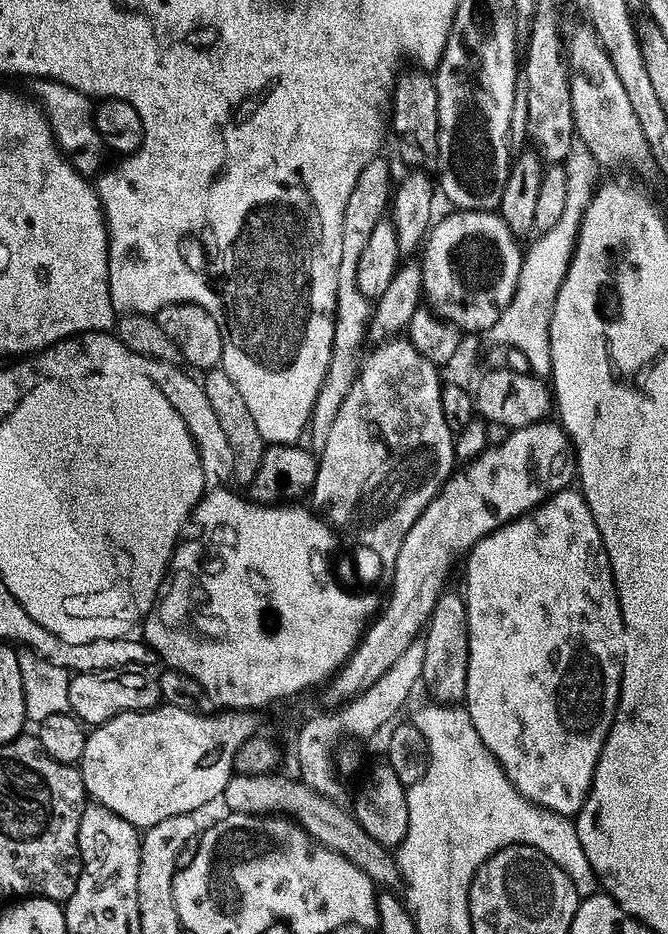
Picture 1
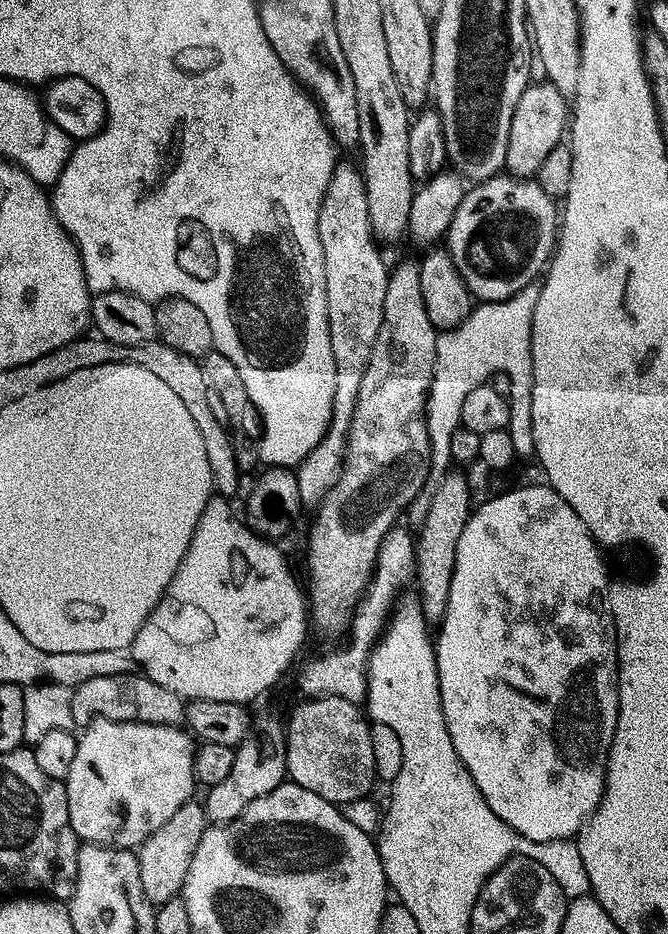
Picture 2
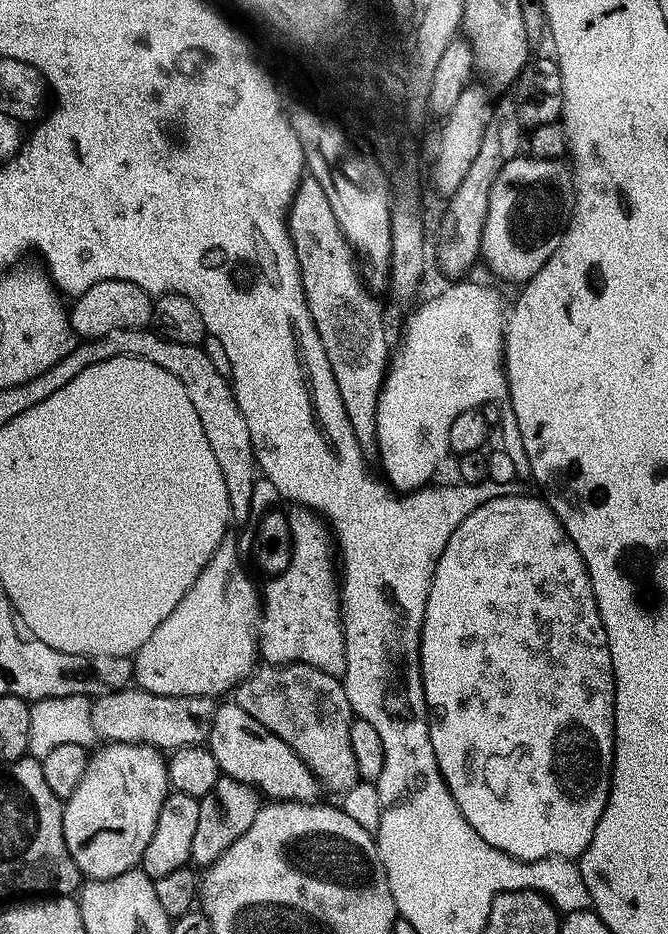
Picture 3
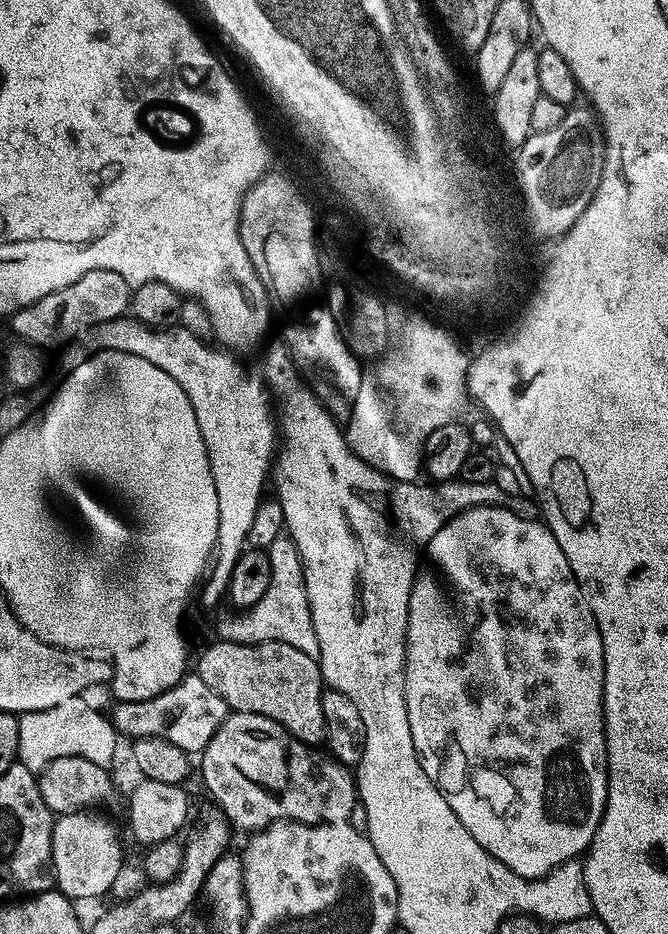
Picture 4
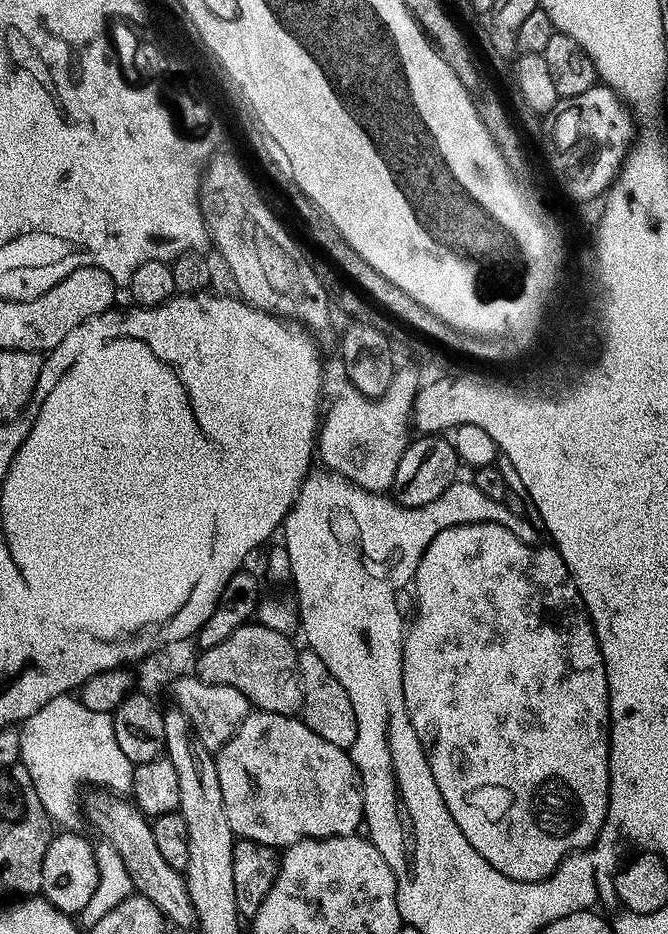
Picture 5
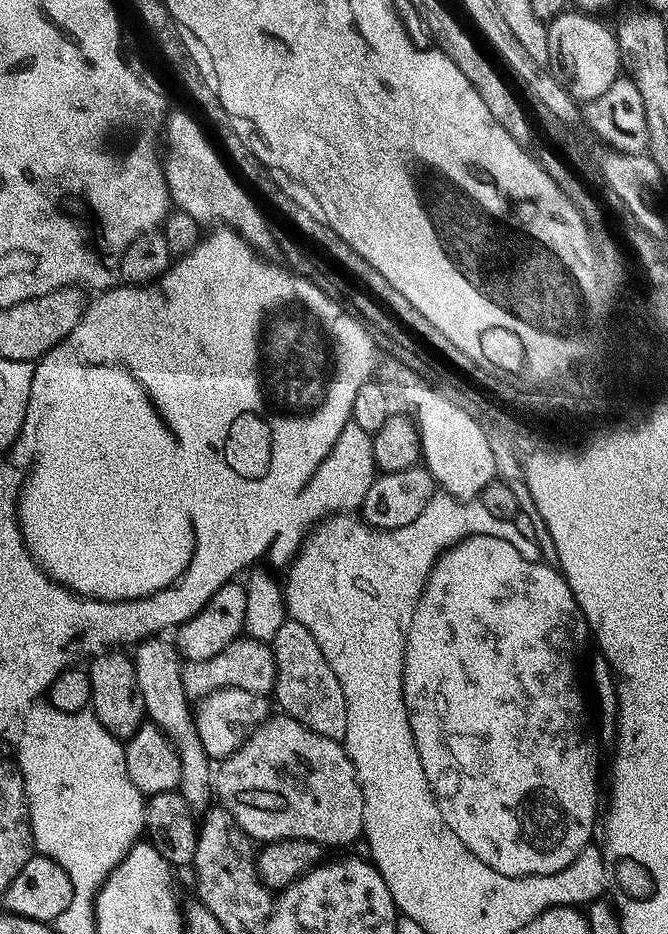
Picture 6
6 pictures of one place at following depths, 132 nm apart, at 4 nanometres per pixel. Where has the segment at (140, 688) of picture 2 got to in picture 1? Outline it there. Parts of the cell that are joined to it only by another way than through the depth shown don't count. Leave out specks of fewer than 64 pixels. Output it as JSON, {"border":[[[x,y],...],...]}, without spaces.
{"border":[[[132,666],[75,673],[70,679],[71,715],[85,725],[95,726],[123,712],[146,712],[157,707],[161,703],[160,682],[155,675],[147,674]]]}

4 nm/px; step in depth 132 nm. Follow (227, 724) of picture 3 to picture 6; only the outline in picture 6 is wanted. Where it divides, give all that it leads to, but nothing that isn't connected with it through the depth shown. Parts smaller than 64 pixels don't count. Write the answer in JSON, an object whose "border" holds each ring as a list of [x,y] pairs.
{"border":[[[269,715],[241,748],[219,765],[214,780],[219,803],[256,842],[306,838],[332,849],[359,841],[364,831],[364,795],[343,743],[315,733],[290,716],[277,715]]]}

